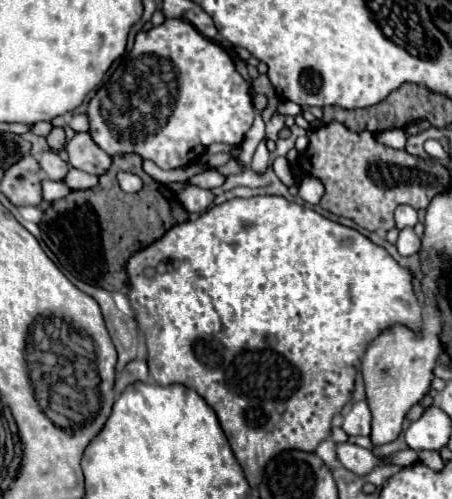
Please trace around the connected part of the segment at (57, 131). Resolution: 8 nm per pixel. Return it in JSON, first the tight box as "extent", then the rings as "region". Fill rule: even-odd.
{"extent":[47,128,65,150],"region":[[[53,128],[51,134],[47,136],[47,144],[51,150],[61,150],[65,146],[65,132],[63,128]]]}

